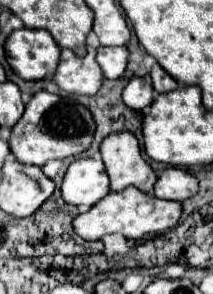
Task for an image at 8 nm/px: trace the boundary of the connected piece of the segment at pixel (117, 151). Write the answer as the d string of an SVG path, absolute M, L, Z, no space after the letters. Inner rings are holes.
M108 134L100 144L100 152L106 164L106 172L110 176L112 192L122 192L128 186L136 186L138 190L152 194L156 174L142 158L140 144L134 134Z

